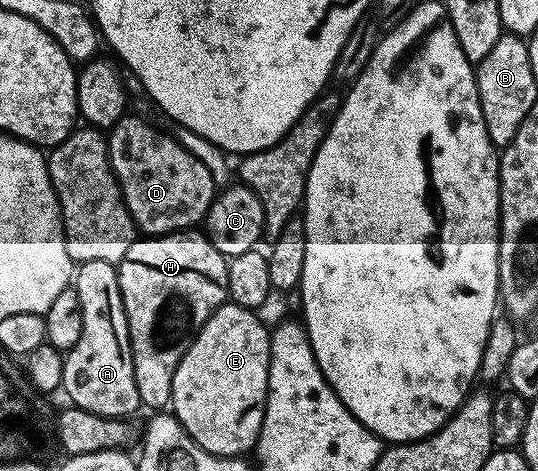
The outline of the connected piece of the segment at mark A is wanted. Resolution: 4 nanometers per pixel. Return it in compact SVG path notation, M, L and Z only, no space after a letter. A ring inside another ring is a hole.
M86 261L74 271L74 286L78 299L82 301L82 337L78 345L64 355L63 394L68 394L67 402L90 413L104 415L107 419L132 417L142 404L138 397L138 385L134 381L134 361L130 349L130 329L126 321L126 309L122 305L122 289L118 285L117 264L110 261Z

